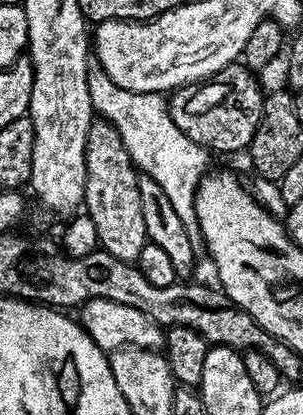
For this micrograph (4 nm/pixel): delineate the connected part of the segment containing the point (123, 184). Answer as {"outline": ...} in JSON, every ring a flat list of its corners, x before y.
{"outline":[[91,120,84,151,84,167,84,213,95,224,101,252,116,255,116,259,121,261,137,262,140,251,144,251,148,244,144,231,144,211,140,211,140,175,125,150,120,132,110,121]]}

